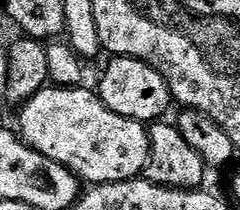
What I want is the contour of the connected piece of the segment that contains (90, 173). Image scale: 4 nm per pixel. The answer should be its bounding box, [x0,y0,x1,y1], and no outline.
[18,87,149,186]

